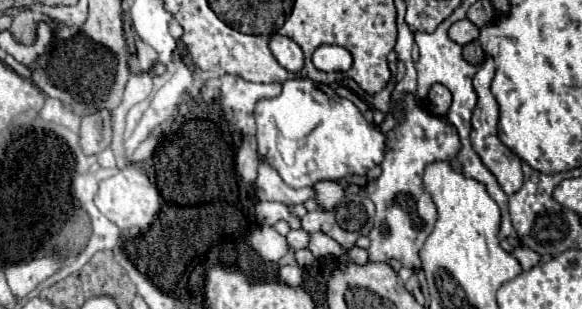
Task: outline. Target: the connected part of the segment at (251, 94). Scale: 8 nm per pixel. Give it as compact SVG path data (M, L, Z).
M239 76L221 78L221 108L227 122L241 134L255 134L253 110L261 98L275 98L281 92L281 84L257 84L245 82Z

